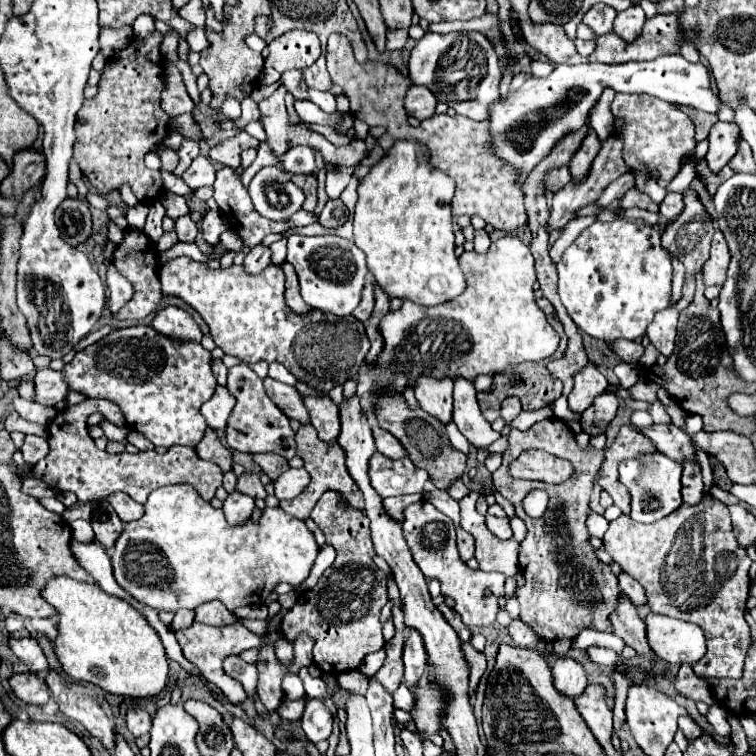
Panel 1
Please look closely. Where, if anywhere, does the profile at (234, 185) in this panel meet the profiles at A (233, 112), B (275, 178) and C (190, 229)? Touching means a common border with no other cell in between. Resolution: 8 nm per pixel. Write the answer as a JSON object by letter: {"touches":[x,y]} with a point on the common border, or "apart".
{"A":"apart","B":{"touches":[262,214]},"C":"apart"}

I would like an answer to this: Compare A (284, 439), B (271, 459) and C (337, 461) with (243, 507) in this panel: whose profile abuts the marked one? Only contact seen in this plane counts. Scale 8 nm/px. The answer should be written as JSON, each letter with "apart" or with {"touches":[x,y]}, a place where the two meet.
{"A":"apart","B":"apart","C":"apart"}

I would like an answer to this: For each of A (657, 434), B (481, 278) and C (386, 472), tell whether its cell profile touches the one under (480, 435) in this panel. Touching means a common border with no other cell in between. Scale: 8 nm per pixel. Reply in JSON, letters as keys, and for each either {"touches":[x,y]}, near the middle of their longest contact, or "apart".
{"A":"apart","B":{"touches":[463,379]},"C":"apart"}

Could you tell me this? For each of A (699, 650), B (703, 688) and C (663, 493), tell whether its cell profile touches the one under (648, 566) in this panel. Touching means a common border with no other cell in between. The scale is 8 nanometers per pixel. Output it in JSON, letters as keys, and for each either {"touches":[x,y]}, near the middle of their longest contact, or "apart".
{"A":{"touches":[690,622]},"B":{"touches":[696,674]},"C":{"touches":[655,520]}}

